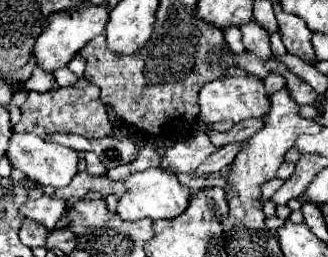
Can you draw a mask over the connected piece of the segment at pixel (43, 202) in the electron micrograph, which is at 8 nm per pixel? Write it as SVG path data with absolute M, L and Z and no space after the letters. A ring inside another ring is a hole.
M43 195L41 199L35 201L27 201L21 207L21 213L29 219L35 219L39 223L43 223L49 231L53 231L57 219L65 213L65 201L59 197L47 197Z

